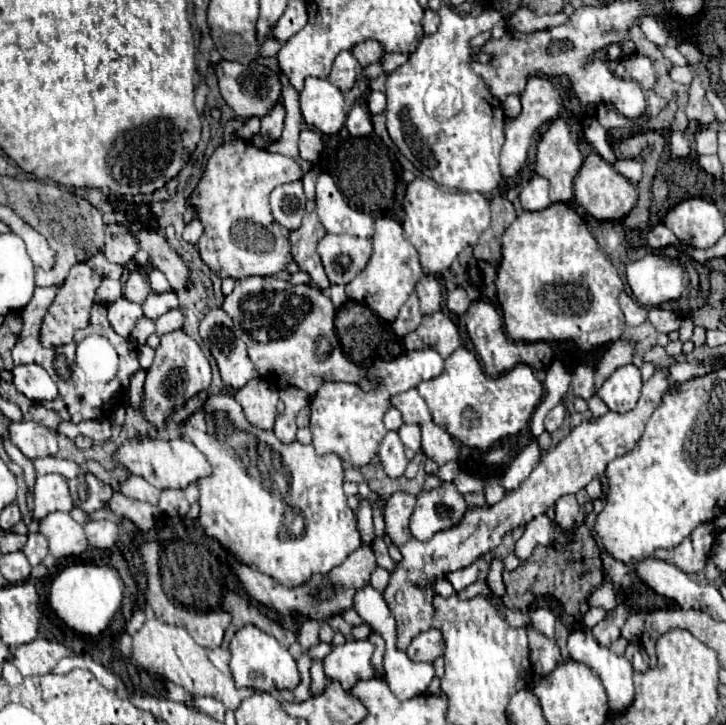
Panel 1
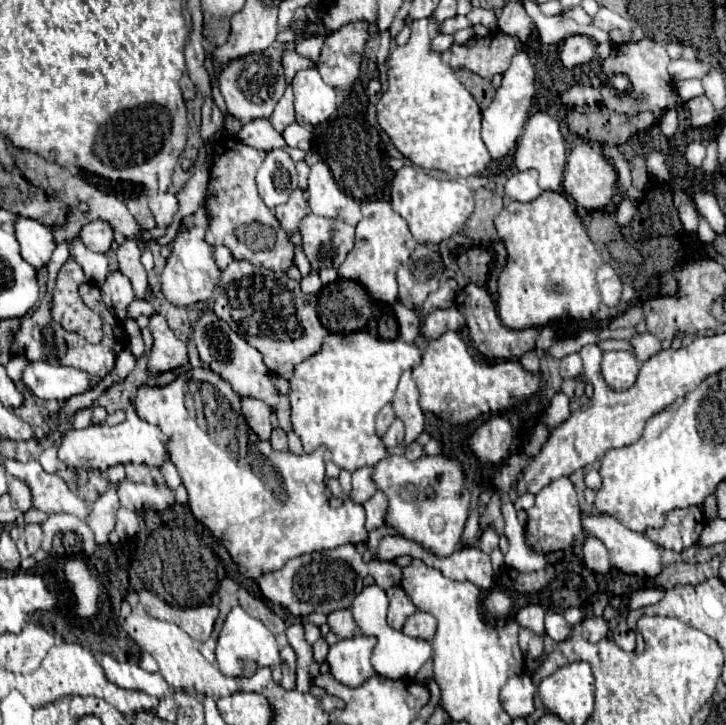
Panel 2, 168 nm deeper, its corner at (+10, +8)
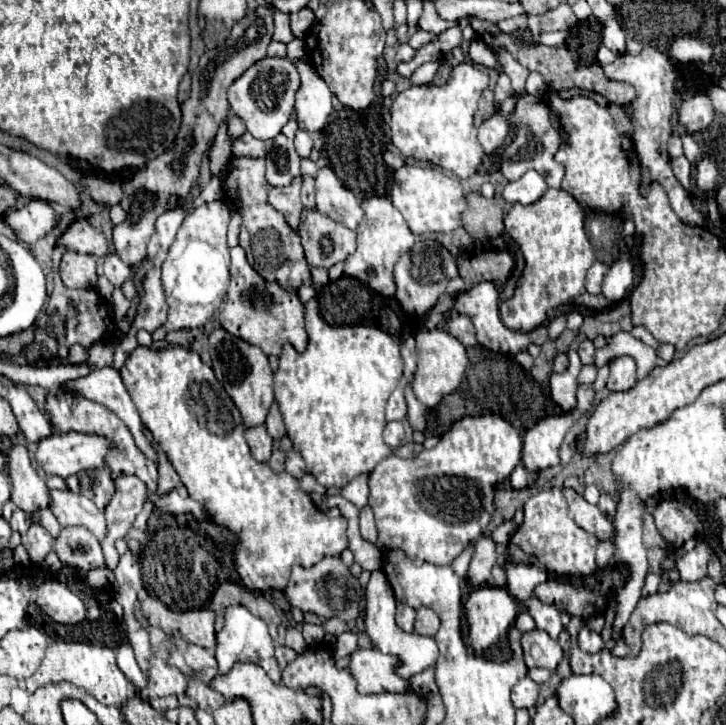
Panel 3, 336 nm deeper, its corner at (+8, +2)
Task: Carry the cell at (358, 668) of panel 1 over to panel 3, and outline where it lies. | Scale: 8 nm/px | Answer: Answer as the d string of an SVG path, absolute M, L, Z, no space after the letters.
M358 648L354 654L352 654L352 660L350 660L350 670L356 678L356 688L360 694L380 694L382 690L386 692L412 692L410 688L410 680L402 678L396 674L396 668L400 666L400 660L396 656L390 656L390 654L382 654L378 648Z

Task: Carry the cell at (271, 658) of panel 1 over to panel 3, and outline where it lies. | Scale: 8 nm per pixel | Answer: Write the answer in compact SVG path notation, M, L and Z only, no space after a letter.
M228 606L224 618L226 618L224 628L216 634L216 640L218 640L218 646L216 646L218 670L222 674L226 674L236 662L254 662L254 664L262 666L274 682L280 682L280 666L274 658L274 644L272 644L272 638L268 634L266 622L262 618L254 616L244 606Z

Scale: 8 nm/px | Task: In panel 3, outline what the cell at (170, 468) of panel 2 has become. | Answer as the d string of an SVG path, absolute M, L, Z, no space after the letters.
M112 366L98 368L92 374L78 378L78 380L70 380L62 386L74 386L74 390L78 390L78 394L86 394L86 398L110 408L130 428L130 432L132 432L136 444L142 448L142 452L150 460L158 462L152 446L146 440L146 428L138 416L138 410L136 410L130 394L124 388L120 374Z

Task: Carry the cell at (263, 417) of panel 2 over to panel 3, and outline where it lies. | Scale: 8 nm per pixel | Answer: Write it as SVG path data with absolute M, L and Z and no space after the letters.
M256 426L246 430L246 442L250 446L252 458L258 462L268 462L272 454L272 438L268 436L264 426Z

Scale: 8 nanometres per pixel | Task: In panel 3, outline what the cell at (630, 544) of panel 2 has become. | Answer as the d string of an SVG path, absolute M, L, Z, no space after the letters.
M564 488L564 498L568 502L568 512L574 518L574 522L578 526L582 526L584 530L592 532L594 536L602 538L610 538L614 540L614 524L598 510L598 506L586 502L578 492L574 492L572 488Z

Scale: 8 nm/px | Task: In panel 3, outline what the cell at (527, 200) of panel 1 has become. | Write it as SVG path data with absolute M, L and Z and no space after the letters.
M528 170L520 180L506 184L502 198L510 204L514 204L514 202L532 204L546 192L546 188L548 188L548 184L542 178L542 174L538 174L536 170Z

